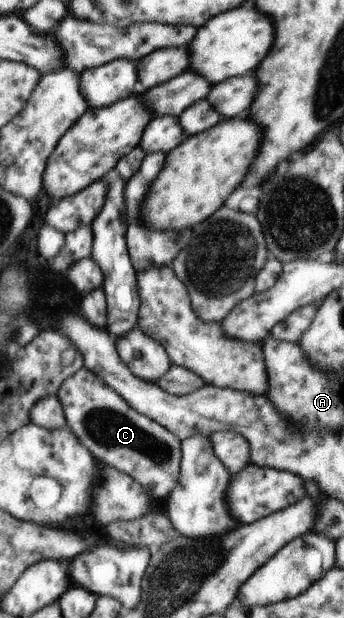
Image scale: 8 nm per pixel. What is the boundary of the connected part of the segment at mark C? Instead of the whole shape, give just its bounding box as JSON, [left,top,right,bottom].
[58,369,180,498]

